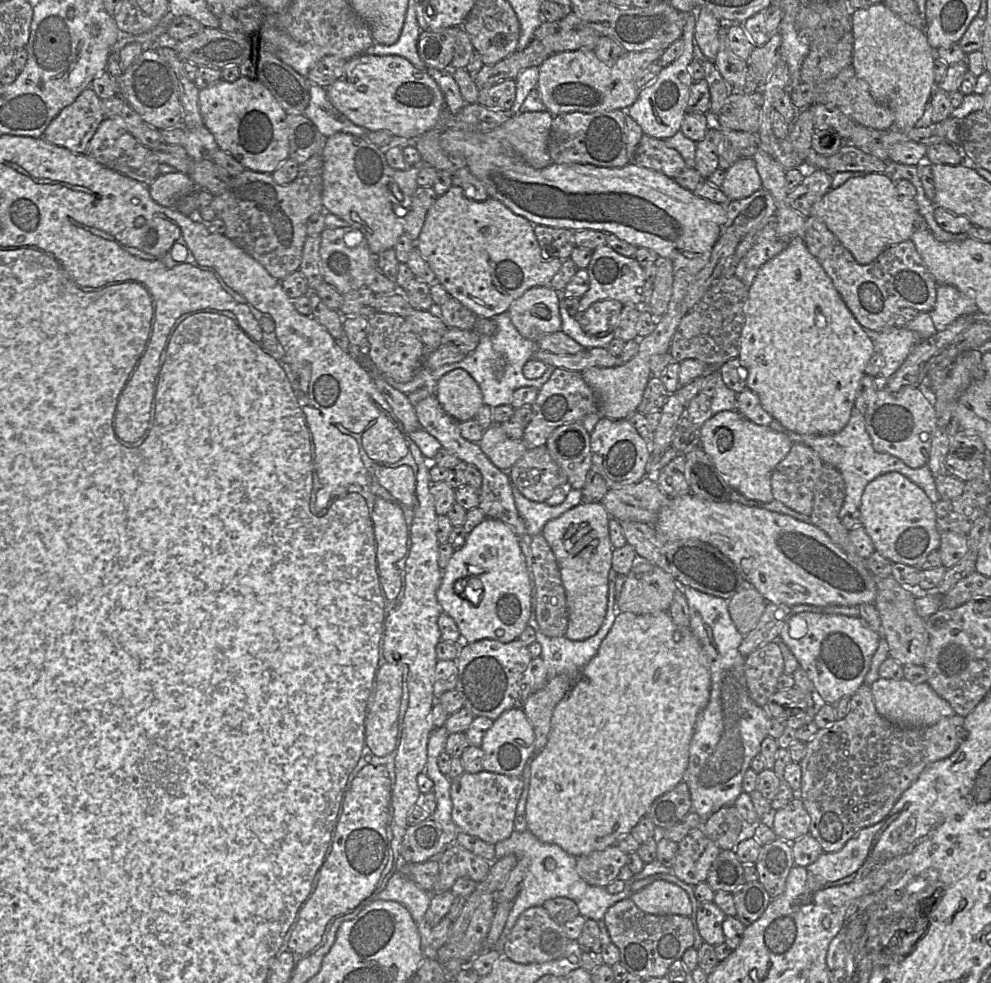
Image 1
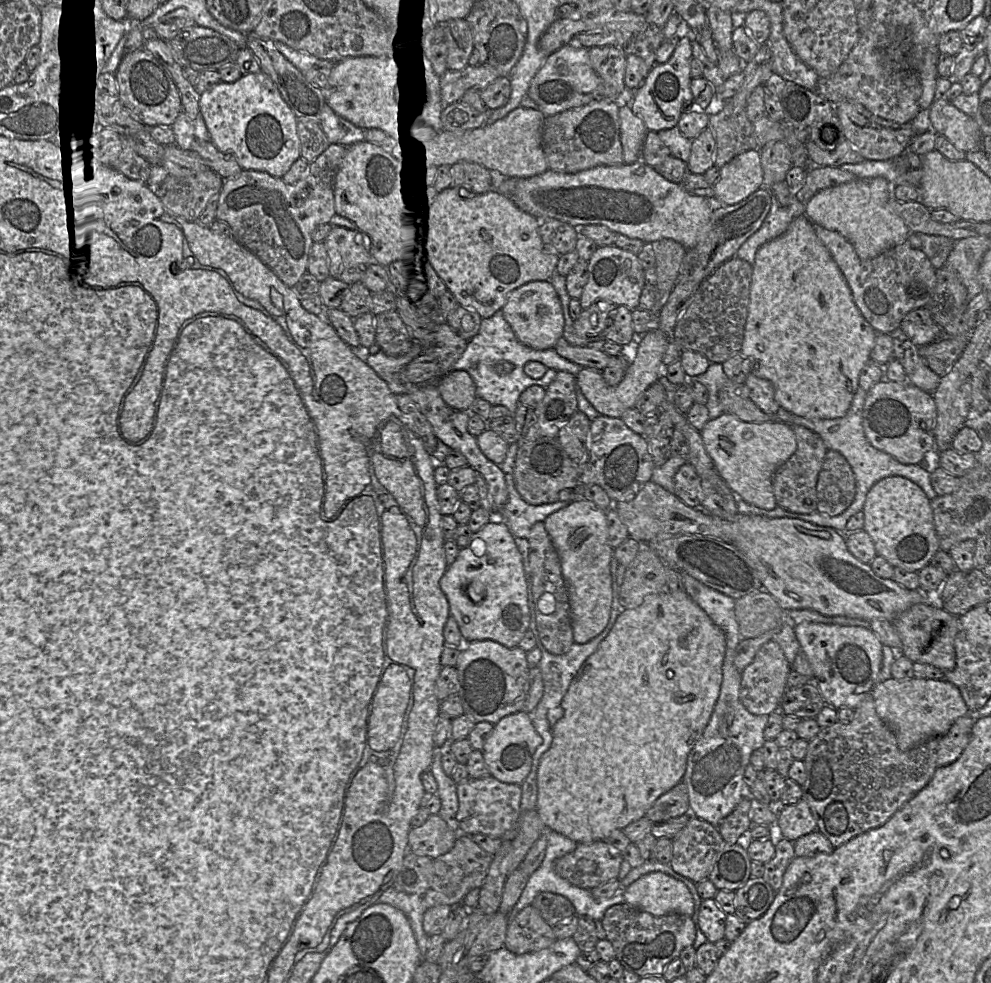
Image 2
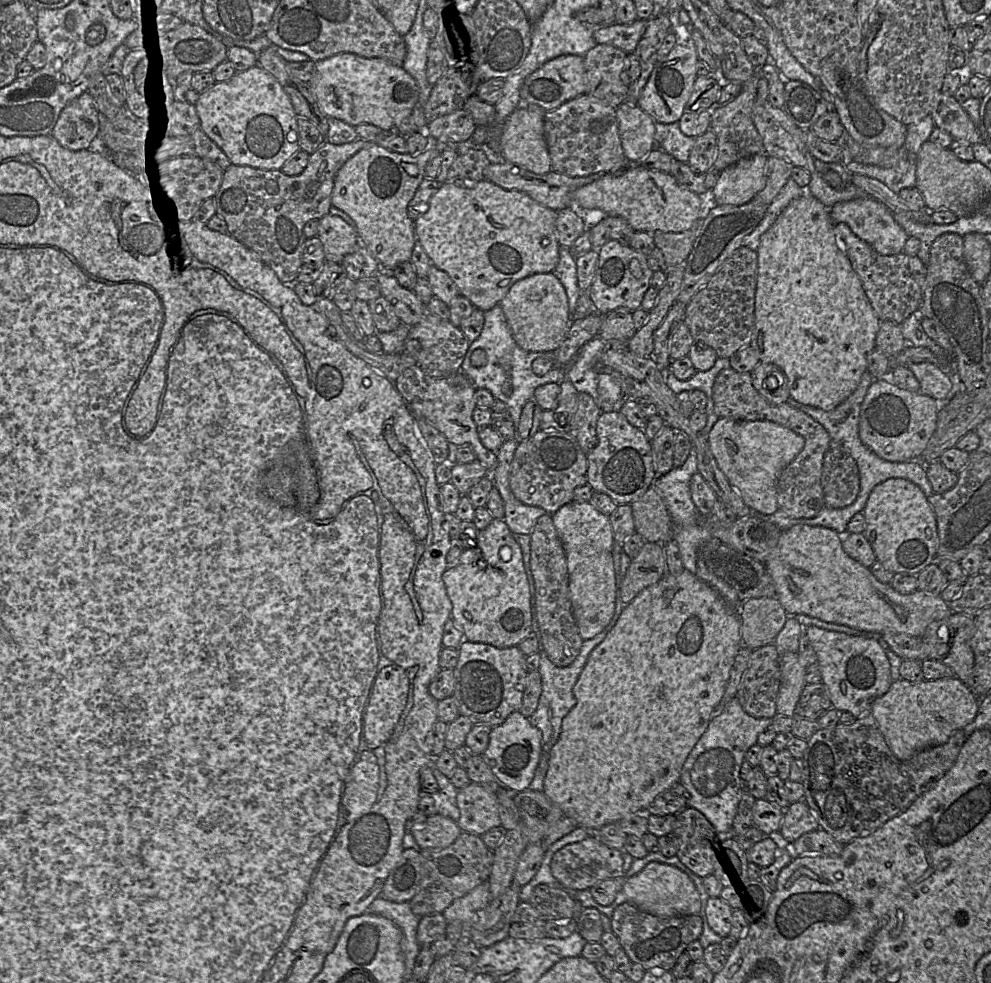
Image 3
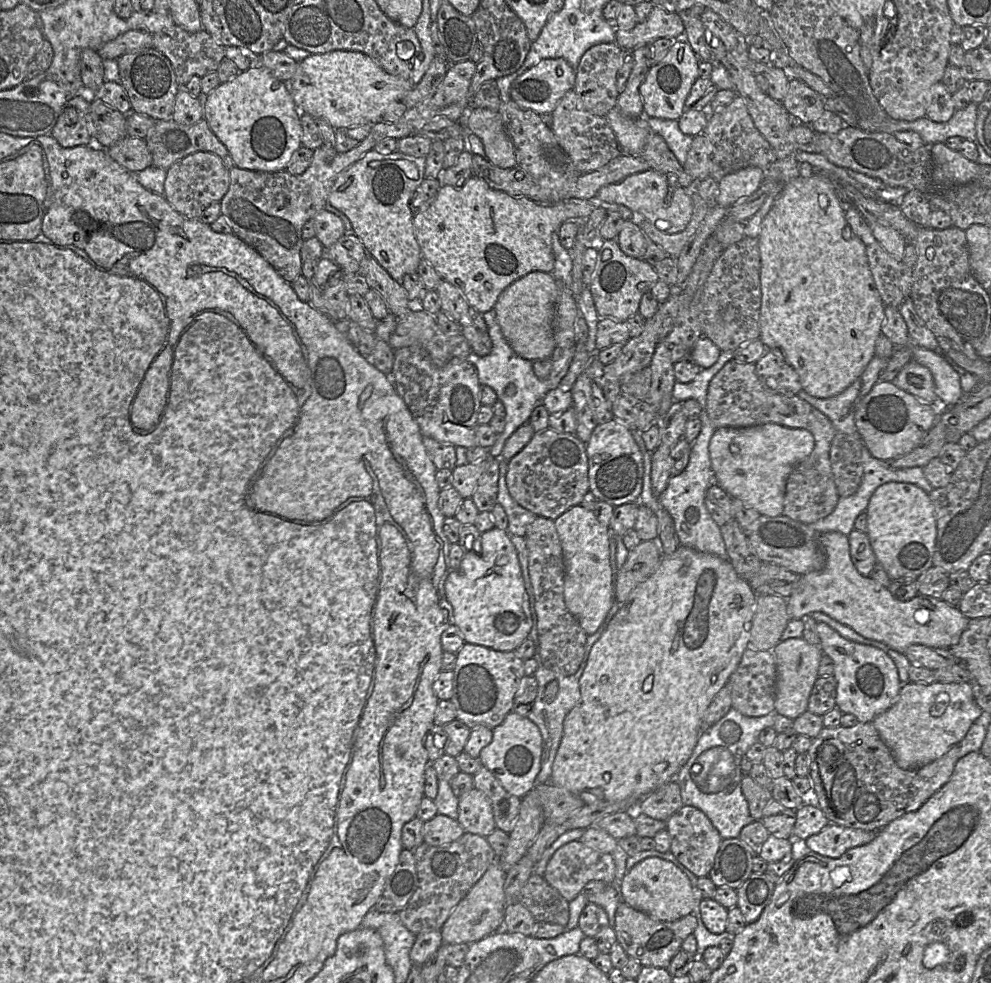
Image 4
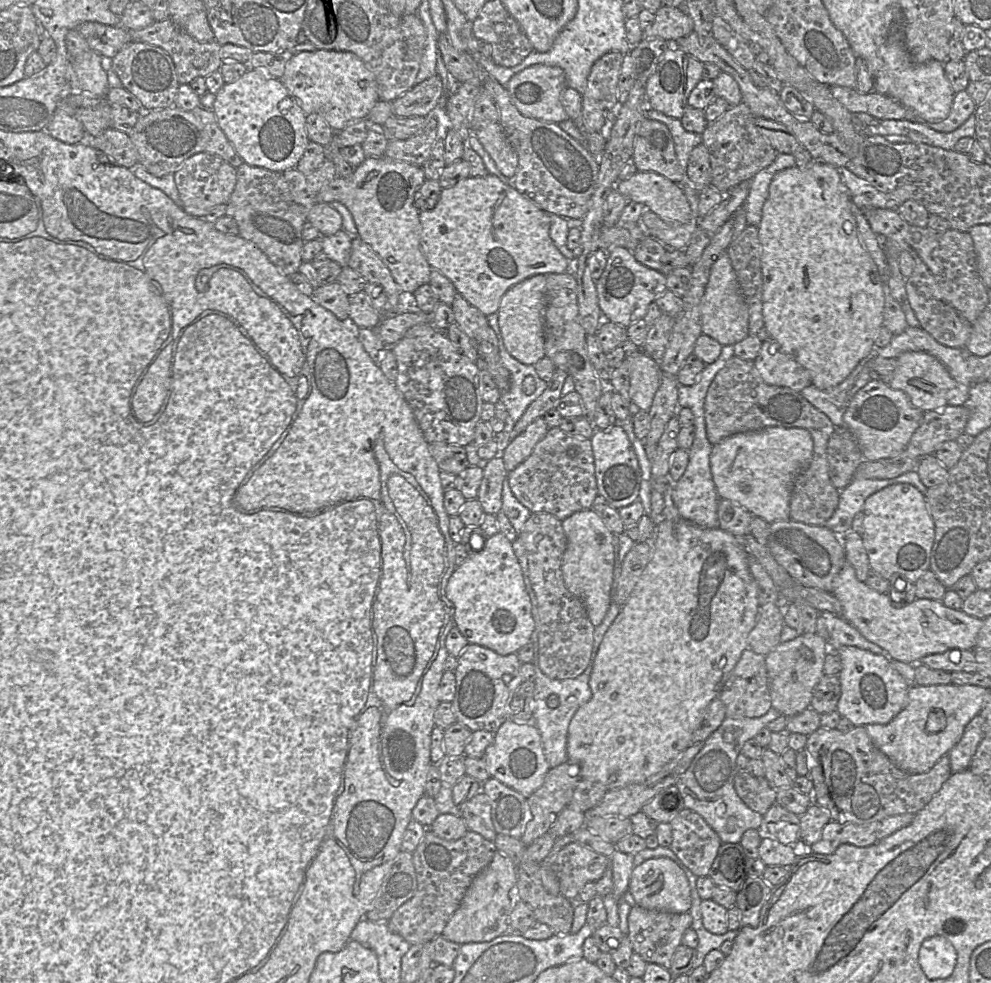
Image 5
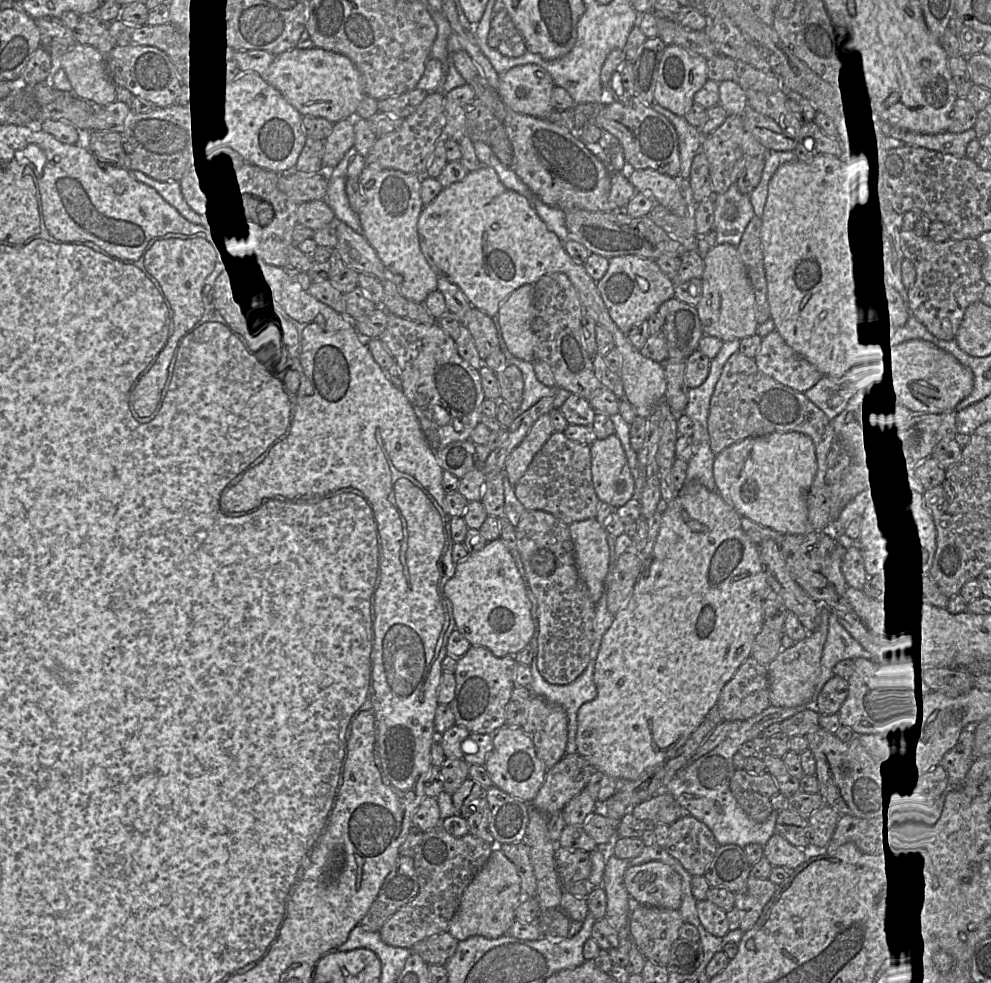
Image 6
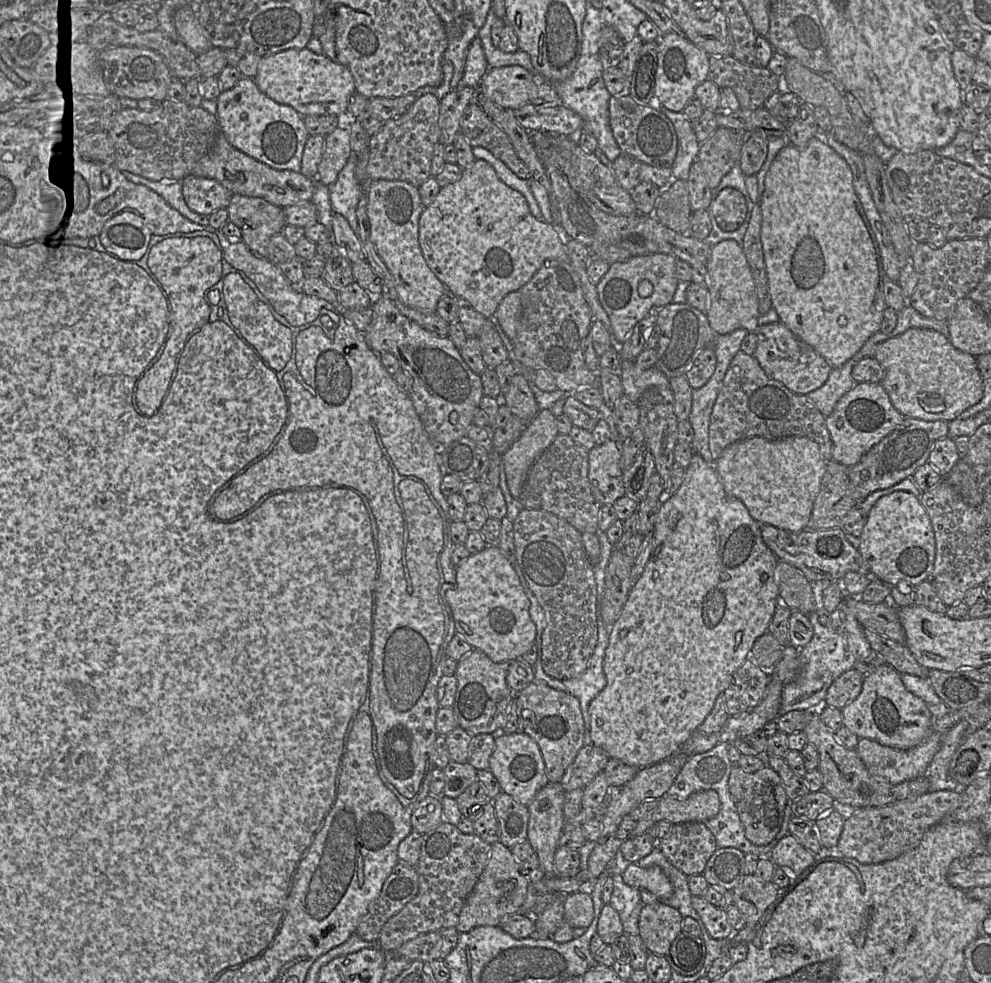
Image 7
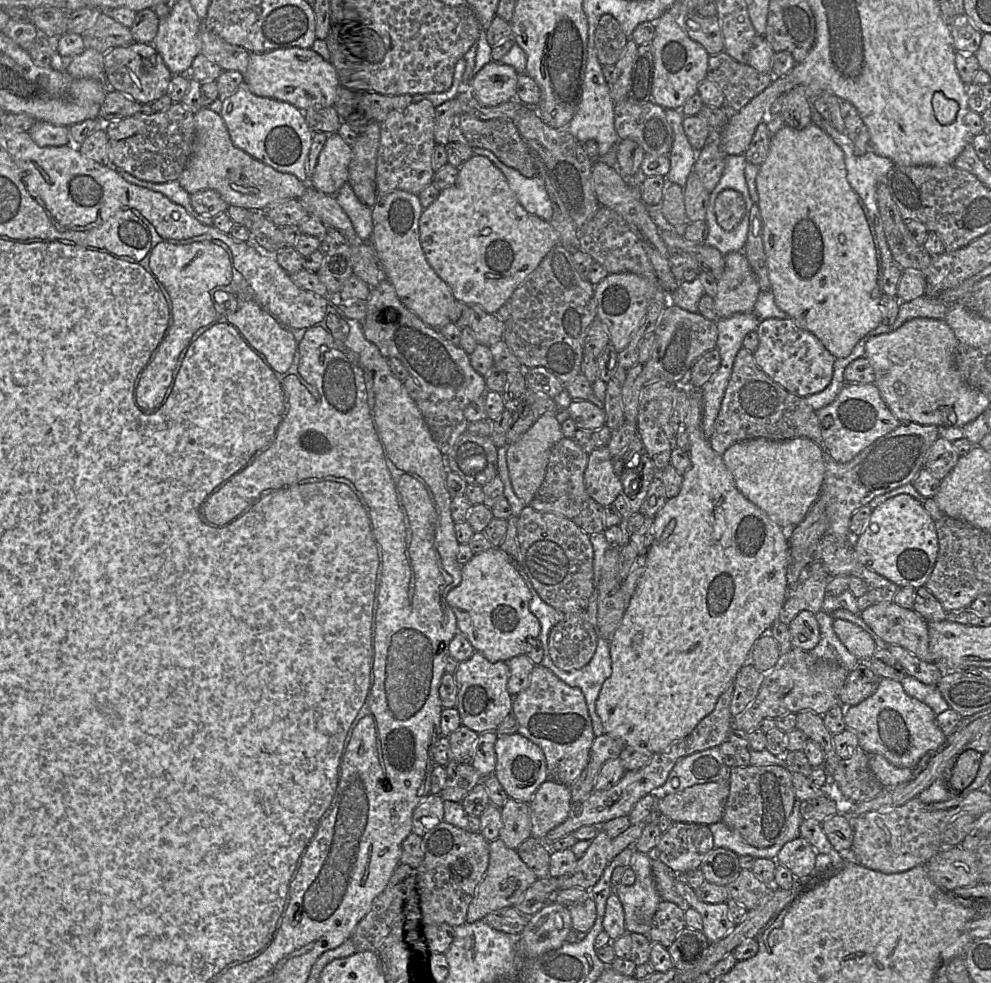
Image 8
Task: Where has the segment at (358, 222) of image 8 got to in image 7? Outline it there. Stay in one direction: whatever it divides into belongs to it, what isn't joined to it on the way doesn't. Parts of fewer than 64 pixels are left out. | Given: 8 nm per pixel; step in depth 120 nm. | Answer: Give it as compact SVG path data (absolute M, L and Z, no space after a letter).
M352 151L336 181L328 187L333 213L344 216L352 230L359 236L356 209L361 197L364 195L364 187L355 175L358 160L359 155Z

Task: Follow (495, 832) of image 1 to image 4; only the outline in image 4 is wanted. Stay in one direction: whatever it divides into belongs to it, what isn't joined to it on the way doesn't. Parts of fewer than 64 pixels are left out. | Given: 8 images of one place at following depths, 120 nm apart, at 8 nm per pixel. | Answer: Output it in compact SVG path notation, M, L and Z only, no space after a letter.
M475 787L458 797L458 822L465 832L487 837L495 829L493 809L488 797Z

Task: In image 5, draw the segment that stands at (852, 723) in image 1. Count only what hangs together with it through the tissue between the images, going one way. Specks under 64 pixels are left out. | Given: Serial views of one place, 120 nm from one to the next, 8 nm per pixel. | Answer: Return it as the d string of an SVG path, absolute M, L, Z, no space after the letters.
M854 726L849 732L819 727L808 736L806 750L811 759L809 777L813 782L813 800L829 811L831 821L838 823L864 825L895 815L916 814L931 801L952 774L948 754L943 755L928 772L910 774L900 770L873 744L864 726Z

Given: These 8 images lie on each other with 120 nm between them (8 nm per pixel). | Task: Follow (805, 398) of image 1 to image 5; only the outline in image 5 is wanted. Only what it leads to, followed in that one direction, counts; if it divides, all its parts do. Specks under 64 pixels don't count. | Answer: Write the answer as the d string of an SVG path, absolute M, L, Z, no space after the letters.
M811 160L805 168L797 166L783 169L775 174L770 186L768 198L762 208L762 217L758 225L758 238L761 245L761 270L763 278L763 320L769 338L777 341L782 351L791 356L811 378L811 385L820 390L835 387L843 382L874 347L874 341L883 326L885 296L888 285L884 284L877 265L866 250L856 219L851 211L851 194L843 183L838 169L822 161Z

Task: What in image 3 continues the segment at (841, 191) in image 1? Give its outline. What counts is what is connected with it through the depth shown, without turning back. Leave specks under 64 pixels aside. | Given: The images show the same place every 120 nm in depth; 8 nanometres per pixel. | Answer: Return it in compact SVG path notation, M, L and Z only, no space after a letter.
M870 196L836 203L829 209L829 214L834 223L847 224L856 236L866 241L877 253L883 256L901 253L909 238L895 221L892 213L881 202Z

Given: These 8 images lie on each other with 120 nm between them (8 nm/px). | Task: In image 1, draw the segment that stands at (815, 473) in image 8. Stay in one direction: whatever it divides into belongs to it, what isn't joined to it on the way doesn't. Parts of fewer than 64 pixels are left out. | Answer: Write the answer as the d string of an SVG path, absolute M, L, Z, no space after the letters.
M720 411L700 427L700 445L732 490L750 500L769 503L774 500L771 476L777 464L791 450L793 443L784 433L757 425L738 411Z

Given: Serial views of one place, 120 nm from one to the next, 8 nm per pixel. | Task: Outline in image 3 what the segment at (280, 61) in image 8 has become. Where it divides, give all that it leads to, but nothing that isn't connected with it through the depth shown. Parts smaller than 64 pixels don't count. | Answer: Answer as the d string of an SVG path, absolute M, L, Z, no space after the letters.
M349 52L316 61L314 74L307 85L327 118L341 120L352 127L371 124L383 132L400 124L419 100L418 85L403 67L382 58L365 58Z

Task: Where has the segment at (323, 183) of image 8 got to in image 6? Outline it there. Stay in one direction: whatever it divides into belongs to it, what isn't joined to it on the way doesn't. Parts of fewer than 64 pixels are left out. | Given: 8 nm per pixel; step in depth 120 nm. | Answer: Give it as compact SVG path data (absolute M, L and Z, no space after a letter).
M344 119L334 124L332 133L324 141L323 166L335 168L354 145L354 120Z

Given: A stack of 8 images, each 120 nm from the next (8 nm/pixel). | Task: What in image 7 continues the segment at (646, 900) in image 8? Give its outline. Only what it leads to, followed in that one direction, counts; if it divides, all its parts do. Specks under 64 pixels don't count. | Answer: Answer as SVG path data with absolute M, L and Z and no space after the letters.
M618 852L609 866L609 876L613 879L610 904L620 916L624 933L639 935L639 915L645 905L641 899L640 889L631 887L623 881L622 872L630 863L633 862L625 861Z

